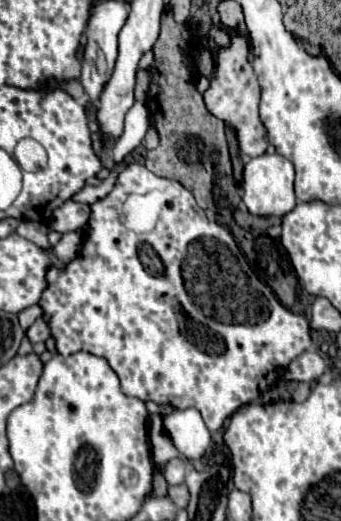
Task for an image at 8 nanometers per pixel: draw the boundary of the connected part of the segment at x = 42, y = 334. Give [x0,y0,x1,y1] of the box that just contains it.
[27,317,51,343]

